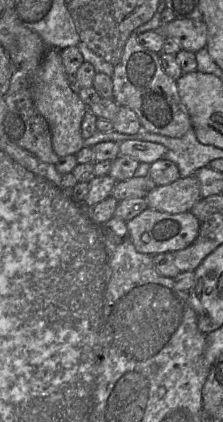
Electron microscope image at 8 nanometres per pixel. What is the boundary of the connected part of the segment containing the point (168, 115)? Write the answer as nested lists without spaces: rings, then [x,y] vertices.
[[[134,31],[125,44],[120,62],[114,66],[111,78],[112,99],[119,106],[128,107],[137,114],[141,131],[180,138],[193,128],[191,117],[179,96],[176,80],[165,73],[160,54],[140,45]]]

